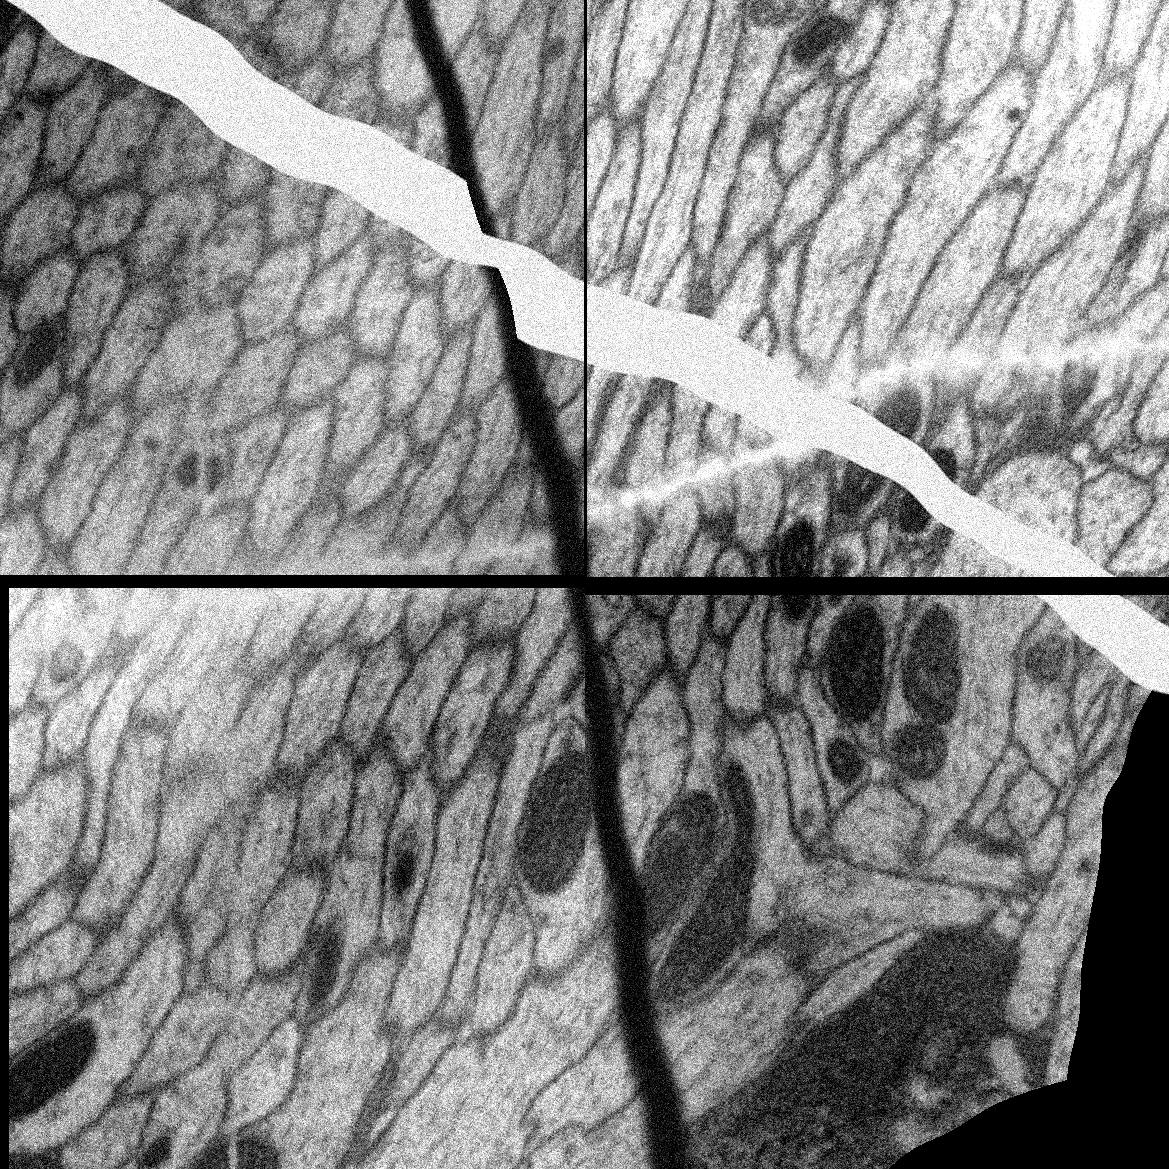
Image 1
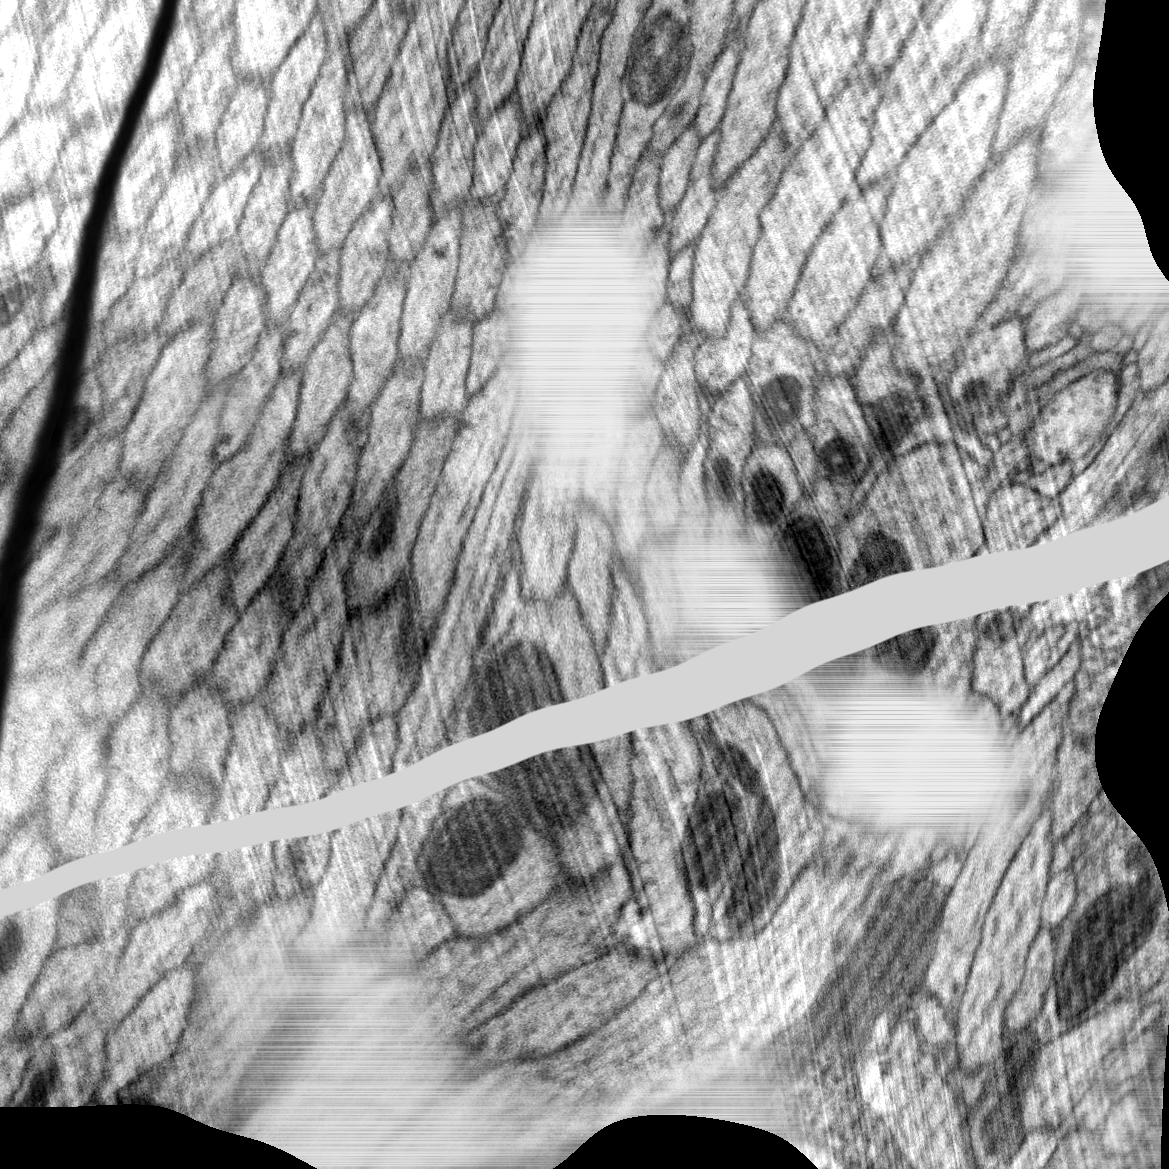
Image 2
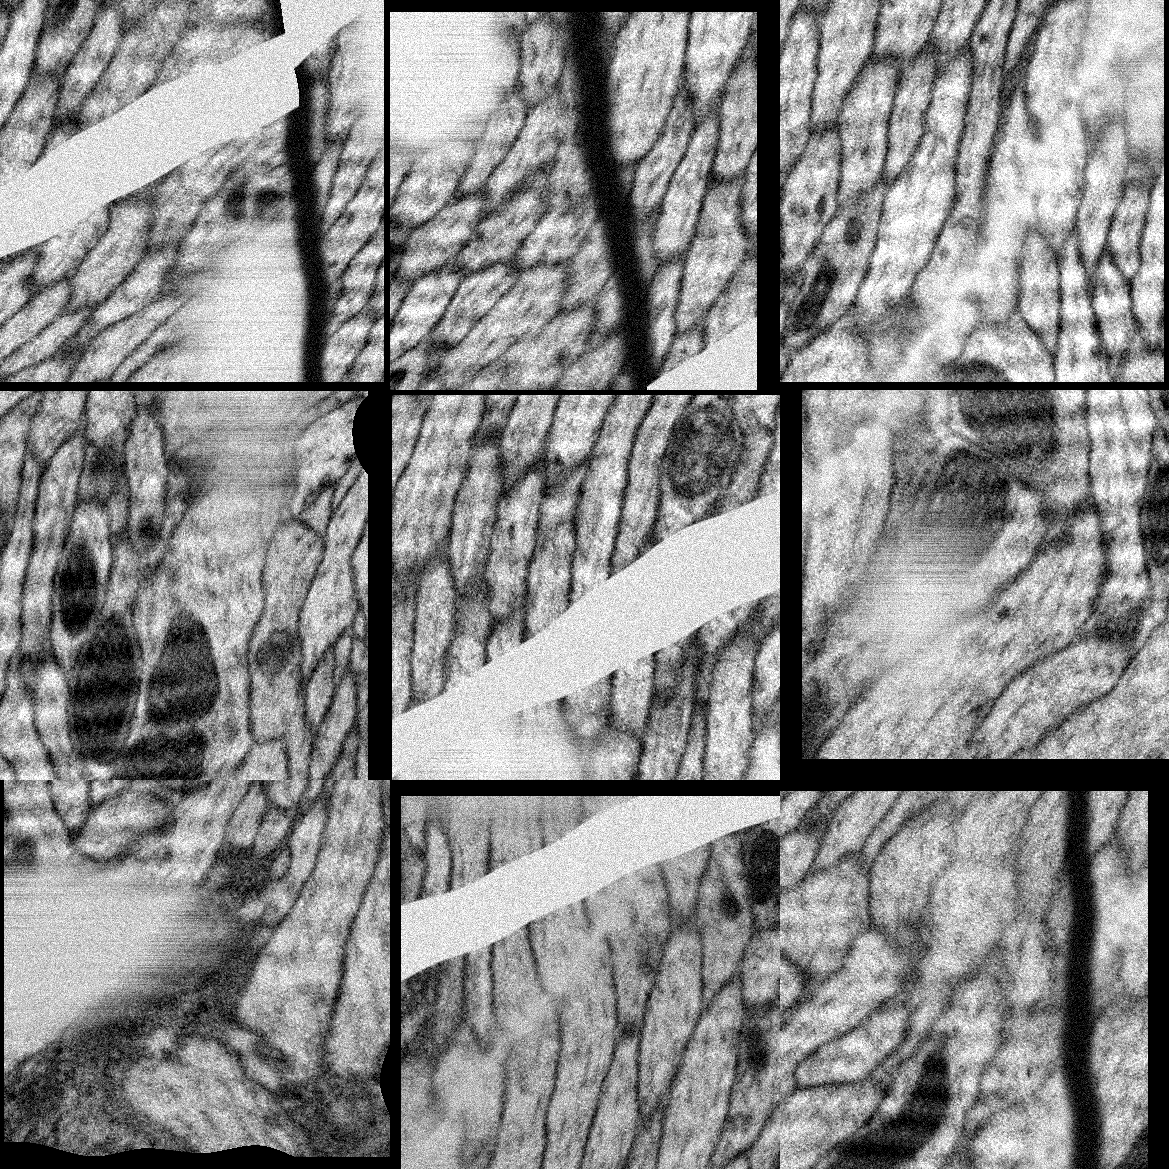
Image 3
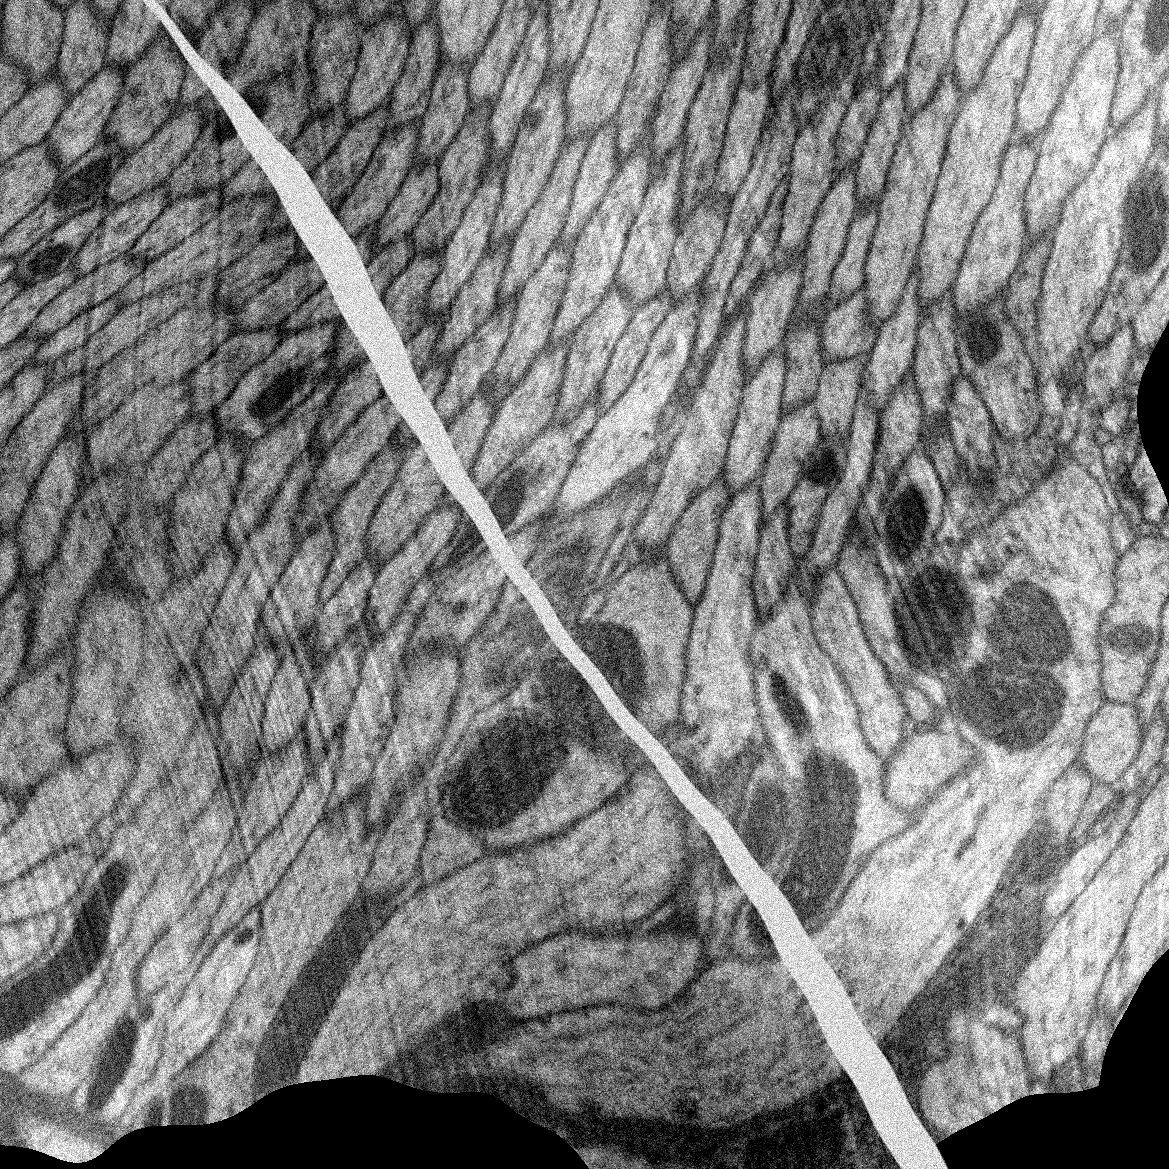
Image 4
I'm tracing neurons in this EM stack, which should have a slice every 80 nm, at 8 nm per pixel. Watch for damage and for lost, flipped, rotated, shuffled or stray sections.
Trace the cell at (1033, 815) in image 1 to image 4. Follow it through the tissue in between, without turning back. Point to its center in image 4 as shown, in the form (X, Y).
(1112, 740)

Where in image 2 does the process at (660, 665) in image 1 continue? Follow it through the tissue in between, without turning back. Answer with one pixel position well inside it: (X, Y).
(592, 577)

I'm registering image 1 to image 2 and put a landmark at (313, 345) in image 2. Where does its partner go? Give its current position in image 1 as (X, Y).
(452, 404)

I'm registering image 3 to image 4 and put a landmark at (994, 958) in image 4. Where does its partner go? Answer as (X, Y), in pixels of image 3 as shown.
(197, 970)

